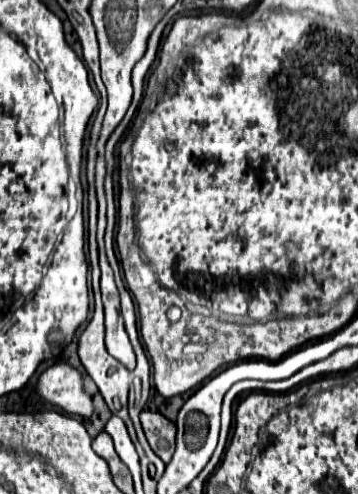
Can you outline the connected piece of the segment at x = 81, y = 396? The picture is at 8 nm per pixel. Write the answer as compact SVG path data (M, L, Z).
M55 363L37 381L37 395L65 413L89 419L93 415L91 395L83 387L81 373L69 363Z

